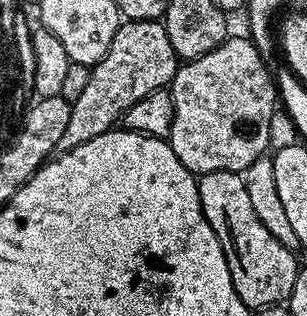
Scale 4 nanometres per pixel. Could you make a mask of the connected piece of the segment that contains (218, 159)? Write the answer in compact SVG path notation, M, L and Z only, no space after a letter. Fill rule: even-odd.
M227 37L212 52L183 61L168 89L174 101L170 147L195 176L227 170L242 174L270 150L268 124L276 109L276 82L249 37Z

